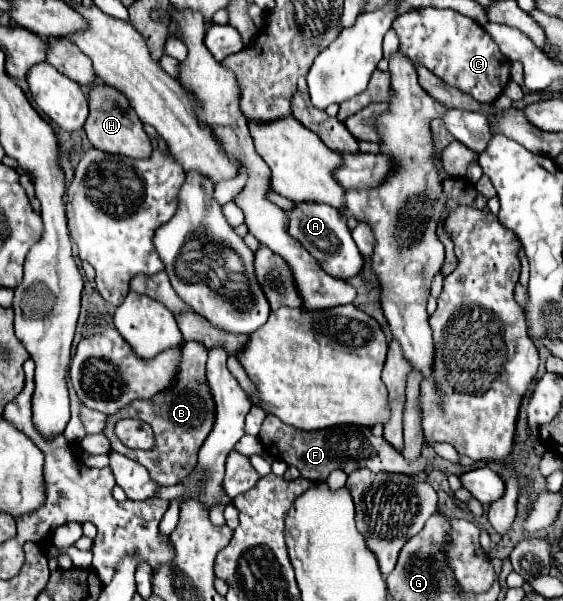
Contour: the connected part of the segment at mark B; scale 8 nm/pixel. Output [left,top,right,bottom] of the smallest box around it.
[103,342,215,486]

